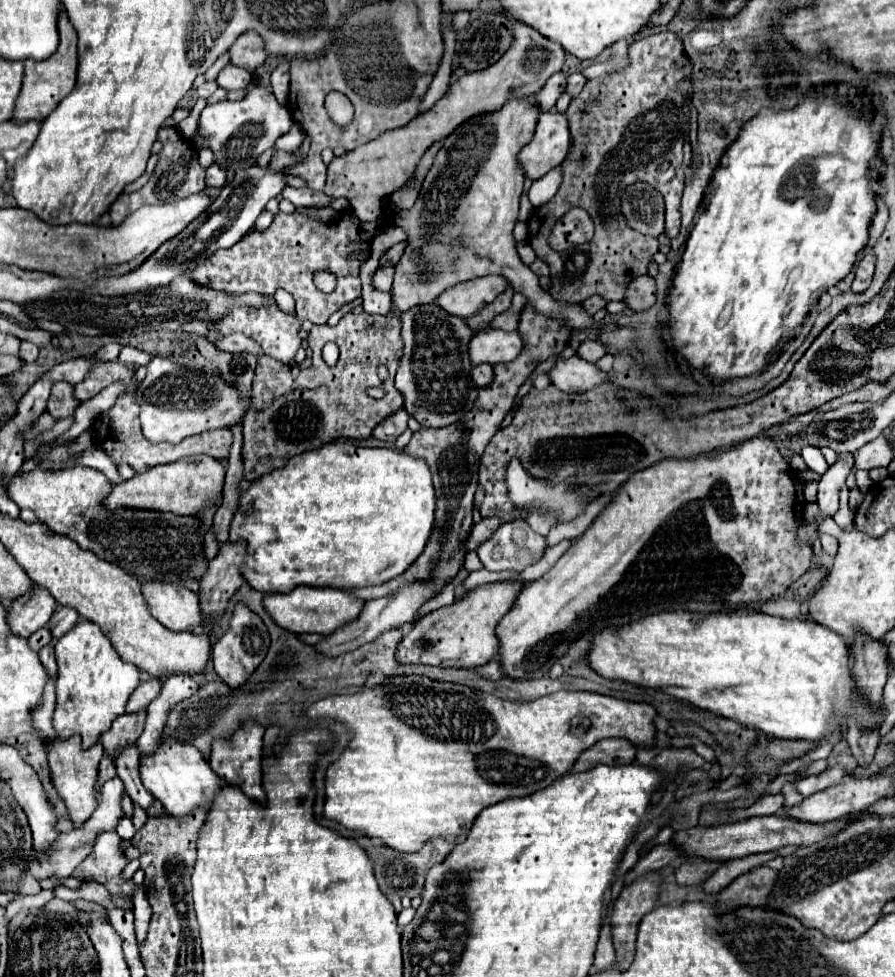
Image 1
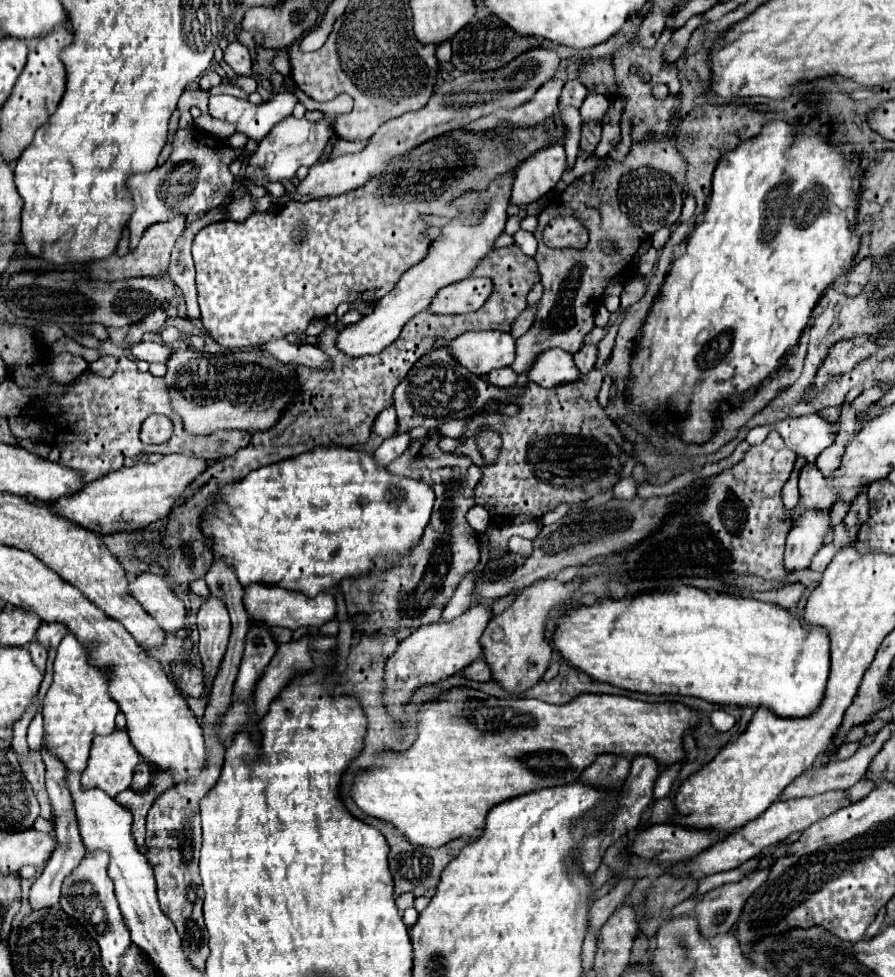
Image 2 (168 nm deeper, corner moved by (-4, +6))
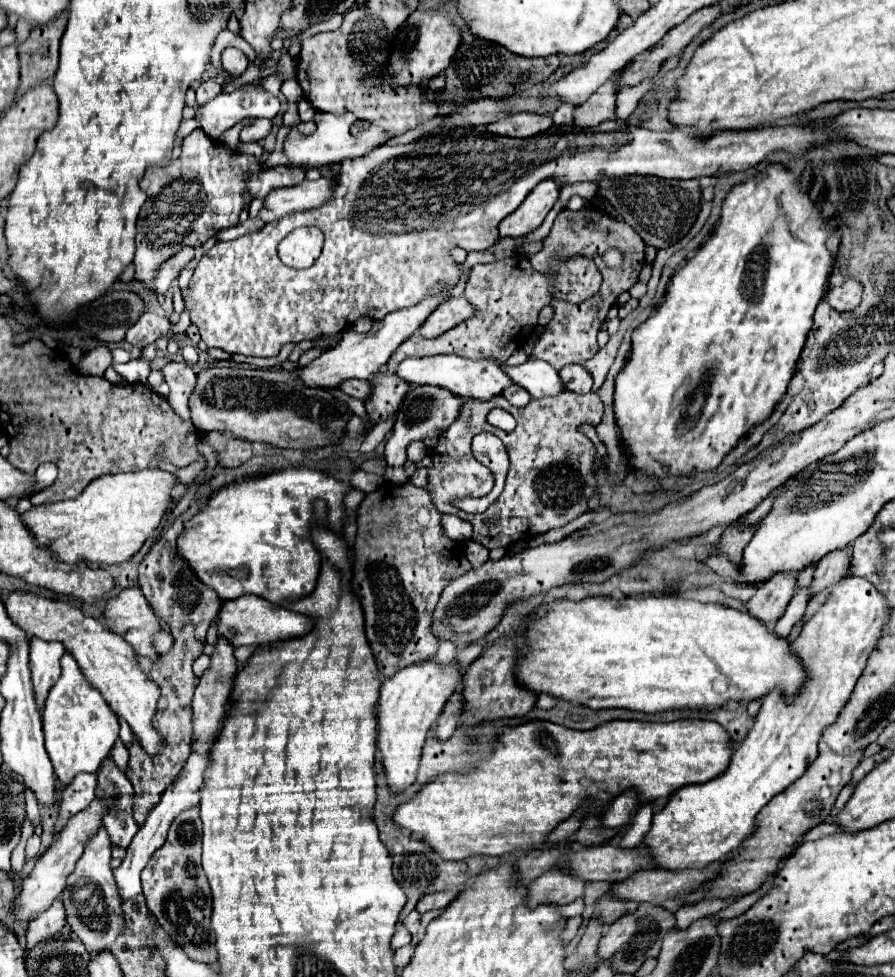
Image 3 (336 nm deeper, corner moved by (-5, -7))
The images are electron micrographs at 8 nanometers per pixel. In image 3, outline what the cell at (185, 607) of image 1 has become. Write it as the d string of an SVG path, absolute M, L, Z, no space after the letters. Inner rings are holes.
M126 588L116 598L110 598L104 606L102 620L106 622L106 628L122 636L138 656L148 656L148 658L158 656L152 646L152 636L158 630L158 616L154 616L154 610L150 608L150 604L146 604L146 598L142 596L140 588Z

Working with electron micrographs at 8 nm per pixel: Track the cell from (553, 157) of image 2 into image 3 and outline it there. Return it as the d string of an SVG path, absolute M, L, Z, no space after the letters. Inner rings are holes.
M544 180L544 184L538 184L522 206L500 222L498 238L520 238L534 232L552 210L558 192L560 188L554 184L554 180Z

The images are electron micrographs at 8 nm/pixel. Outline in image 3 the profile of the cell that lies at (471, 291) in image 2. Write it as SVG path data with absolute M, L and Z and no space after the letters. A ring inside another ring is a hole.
M464 296L448 298L426 318L426 324L422 324L420 334L424 338L438 338L446 330L454 328L456 324L464 322L470 316L472 316L472 304Z

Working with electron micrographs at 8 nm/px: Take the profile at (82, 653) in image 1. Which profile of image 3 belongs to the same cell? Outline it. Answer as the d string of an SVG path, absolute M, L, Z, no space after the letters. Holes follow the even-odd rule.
M72 654L62 656L62 676L48 694L44 712L46 752L54 764L54 772L62 784L70 784L80 772L96 772L104 758L108 758L114 740L118 738L118 718L108 708L102 694L84 678Z

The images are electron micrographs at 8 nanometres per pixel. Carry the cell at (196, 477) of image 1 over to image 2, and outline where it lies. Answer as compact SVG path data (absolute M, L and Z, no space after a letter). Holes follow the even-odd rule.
M181 453L163 455L157 463L137 463L133 467L123 467L121 471L113 471L105 475L105 479L97 479L87 483L73 499L61 499L55 513L69 517L71 521L83 525L85 529L99 533L113 531L135 531L147 527L149 523L163 519L171 513L179 495L205 471L207 461L201 457L189 457Z

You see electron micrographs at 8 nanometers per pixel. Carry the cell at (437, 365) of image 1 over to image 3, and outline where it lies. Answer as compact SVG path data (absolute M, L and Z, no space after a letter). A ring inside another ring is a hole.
M412 386L406 398L402 400L402 406L398 410L398 420L394 424L394 436L386 442L386 472L384 480L390 484L408 484L408 474L404 472L406 462L406 446L414 440L438 438L458 416L458 408L462 408L460 396L454 396L452 392L446 392L444 388L432 388L432 386Z

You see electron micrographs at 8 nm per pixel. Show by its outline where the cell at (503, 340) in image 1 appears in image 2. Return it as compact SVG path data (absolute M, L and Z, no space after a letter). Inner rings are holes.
M467 331L451 341L453 355L475 375L509 367L515 359L515 339L505 331Z

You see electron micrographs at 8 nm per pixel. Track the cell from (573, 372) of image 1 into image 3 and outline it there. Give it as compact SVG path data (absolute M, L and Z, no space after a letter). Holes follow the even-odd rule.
M528 358L520 366L506 366L502 364L502 370L510 376L510 380L530 392L532 398L546 398L560 394L562 380L558 380L558 372L550 368L550 364L542 360Z

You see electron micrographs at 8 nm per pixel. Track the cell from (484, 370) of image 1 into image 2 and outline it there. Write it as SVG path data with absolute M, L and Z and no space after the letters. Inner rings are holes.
M503 367L503 369L495 369L487 375L489 383L497 385L497 387L509 387L513 383L517 383L517 373L511 367Z

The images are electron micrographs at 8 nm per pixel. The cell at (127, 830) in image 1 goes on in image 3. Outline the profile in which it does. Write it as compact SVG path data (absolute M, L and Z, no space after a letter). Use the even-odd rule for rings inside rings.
M96 798L96 800L92 800L86 810L78 812L76 816L72 816L68 820L68 824L56 836L56 842L52 844L52 848L40 860L36 860L34 870L22 880L20 892L16 894L14 908L12 908L14 920L32 922L38 914L42 914L44 910L48 910L56 898L60 898L62 890L66 888L66 878L74 872L74 866L80 860L86 842L96 834L98 826L102 824L102 818L106 814L106 804L110 804L110 798L104 798L104 800L98 800Z

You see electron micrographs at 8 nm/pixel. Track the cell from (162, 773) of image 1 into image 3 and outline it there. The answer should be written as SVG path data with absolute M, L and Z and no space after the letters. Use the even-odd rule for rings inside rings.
M10 592L6 610L12 622L18 624L28 636L36 636L46 642L62 642L64 648L76 658L90 684L102 692L114 714L122 716L130 724L142 748L150 754L158 754L162 750L162 738L152 728L160 688L148 680L146 672L136 662L134 650L118 634L110 632L100 620L84 616L80 608L74 608L68 602L56 602L30 592Z

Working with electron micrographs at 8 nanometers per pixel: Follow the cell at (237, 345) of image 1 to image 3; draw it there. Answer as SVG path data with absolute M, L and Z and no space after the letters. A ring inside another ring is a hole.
M346 380L340 390L352 398L358 398L362 402L366 402L366 398L370 396L368 392L372 390L372 382L370 380Z

